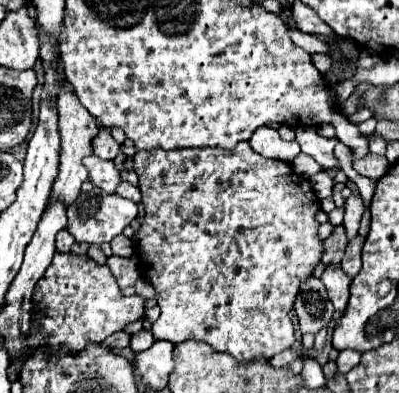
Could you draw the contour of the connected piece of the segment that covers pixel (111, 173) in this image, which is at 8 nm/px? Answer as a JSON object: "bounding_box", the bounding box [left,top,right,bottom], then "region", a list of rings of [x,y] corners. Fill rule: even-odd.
{"bounding_box":[84,155,122,193],"region":[[[90,155],[90,157],[84,159],[84,165],[86,165],[88,173],[90,173],[88,179],[96,187],[104,189],[106,193],[114,193],[116,191],[116,187],[122,181],[122,177],[120,177],[120,169],[116,167],[114,161],[102,161],[96,155]]]}

